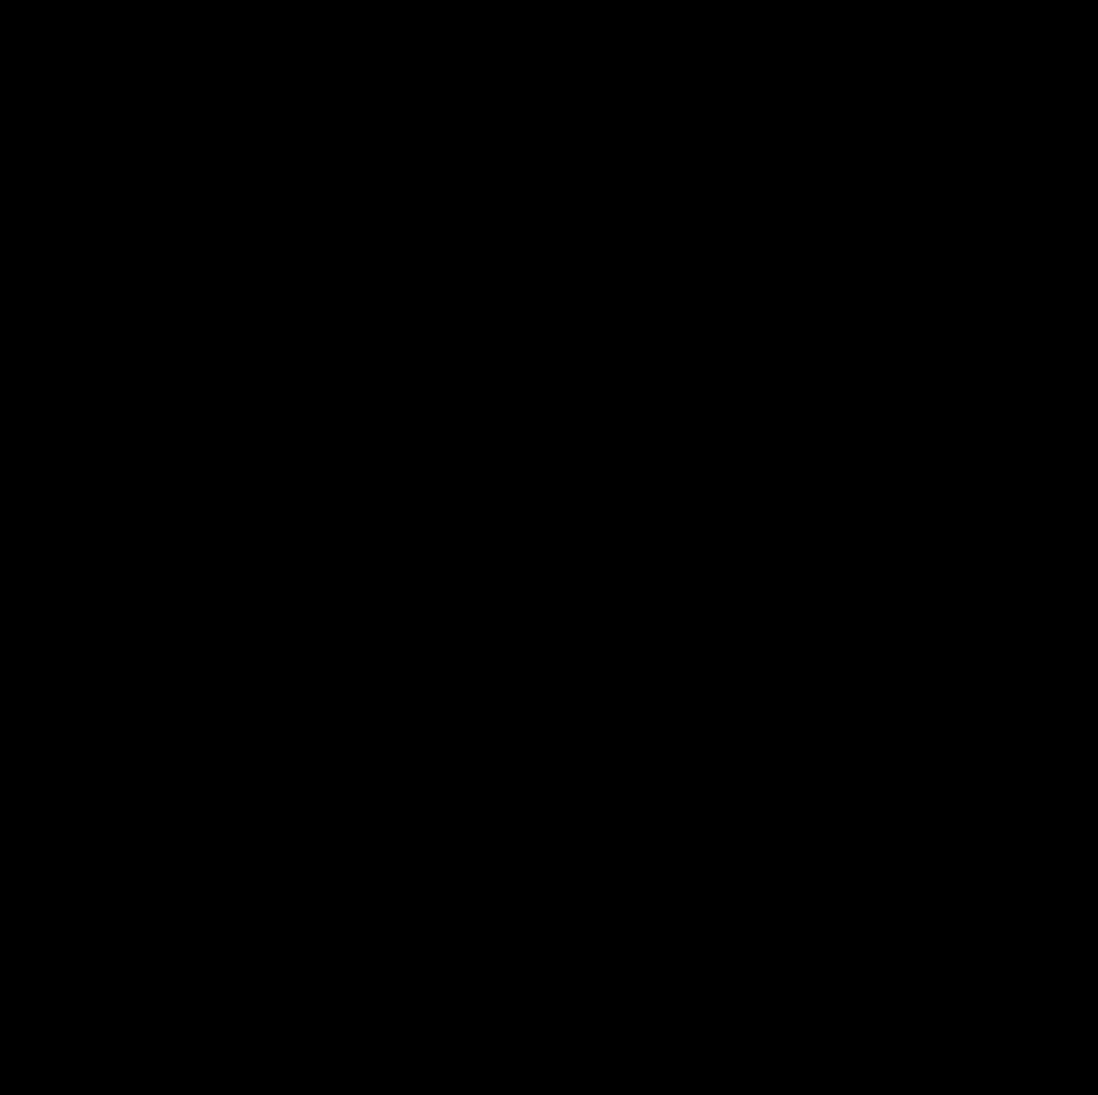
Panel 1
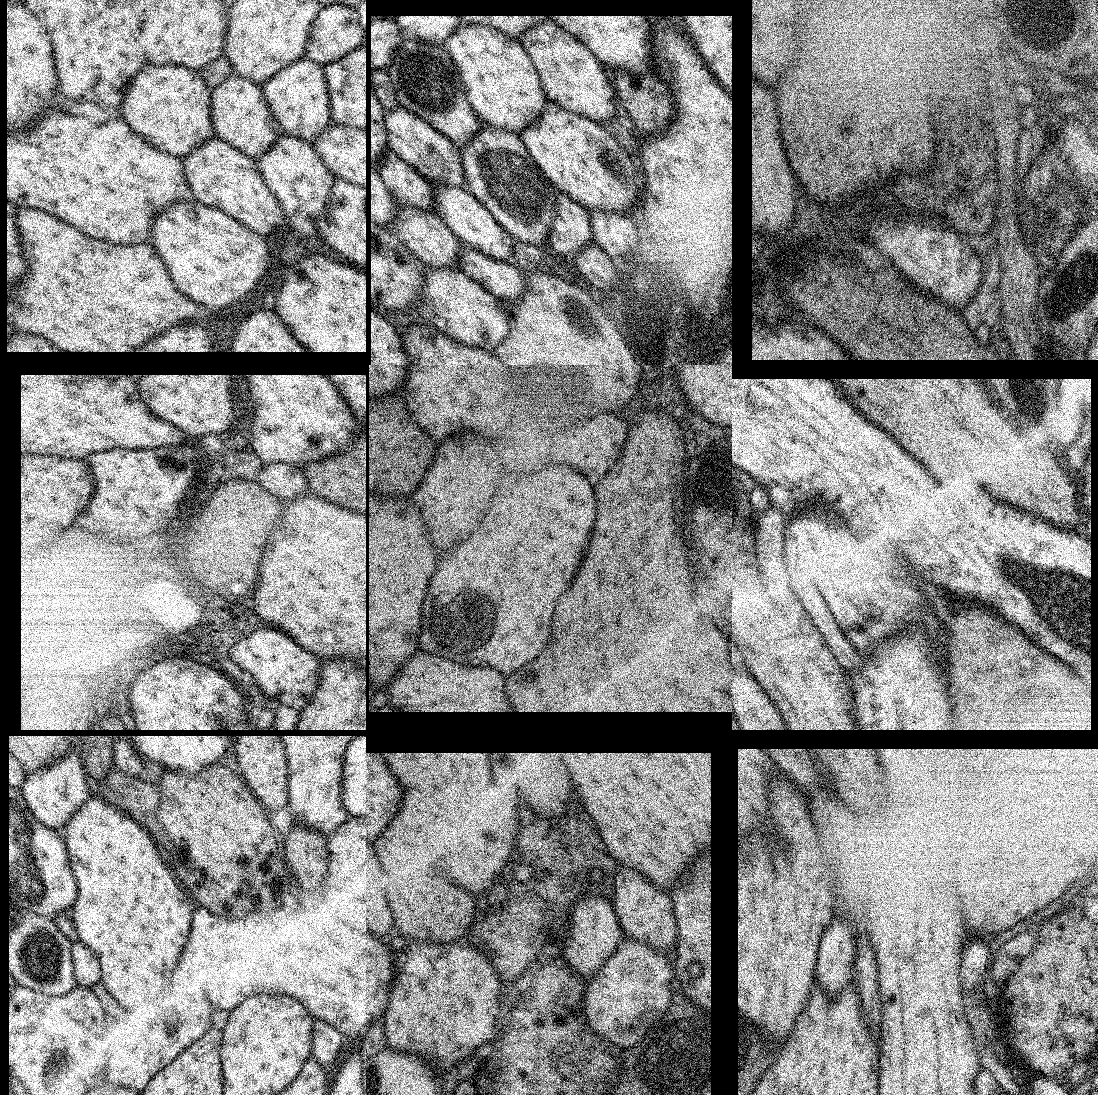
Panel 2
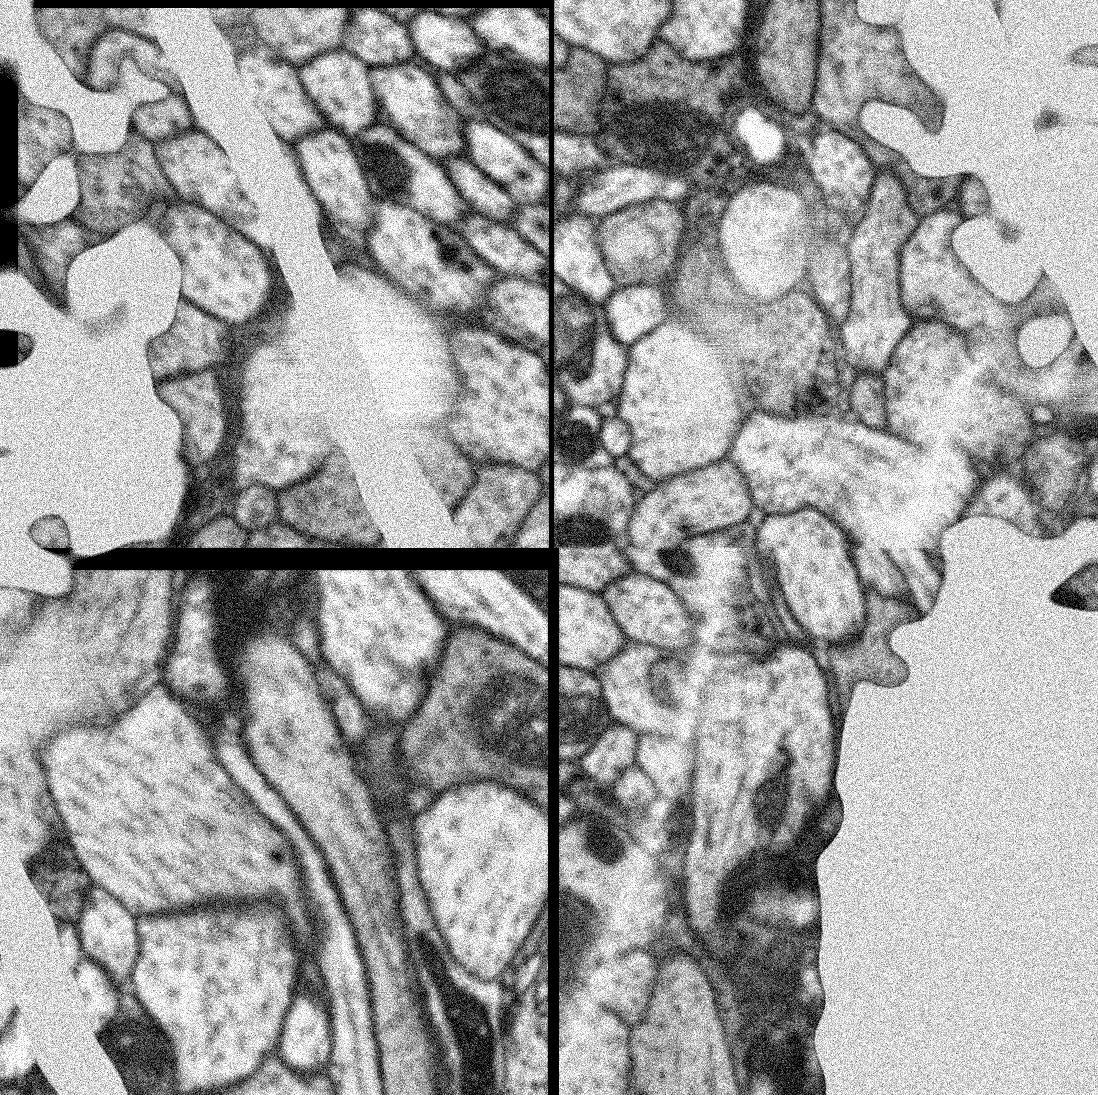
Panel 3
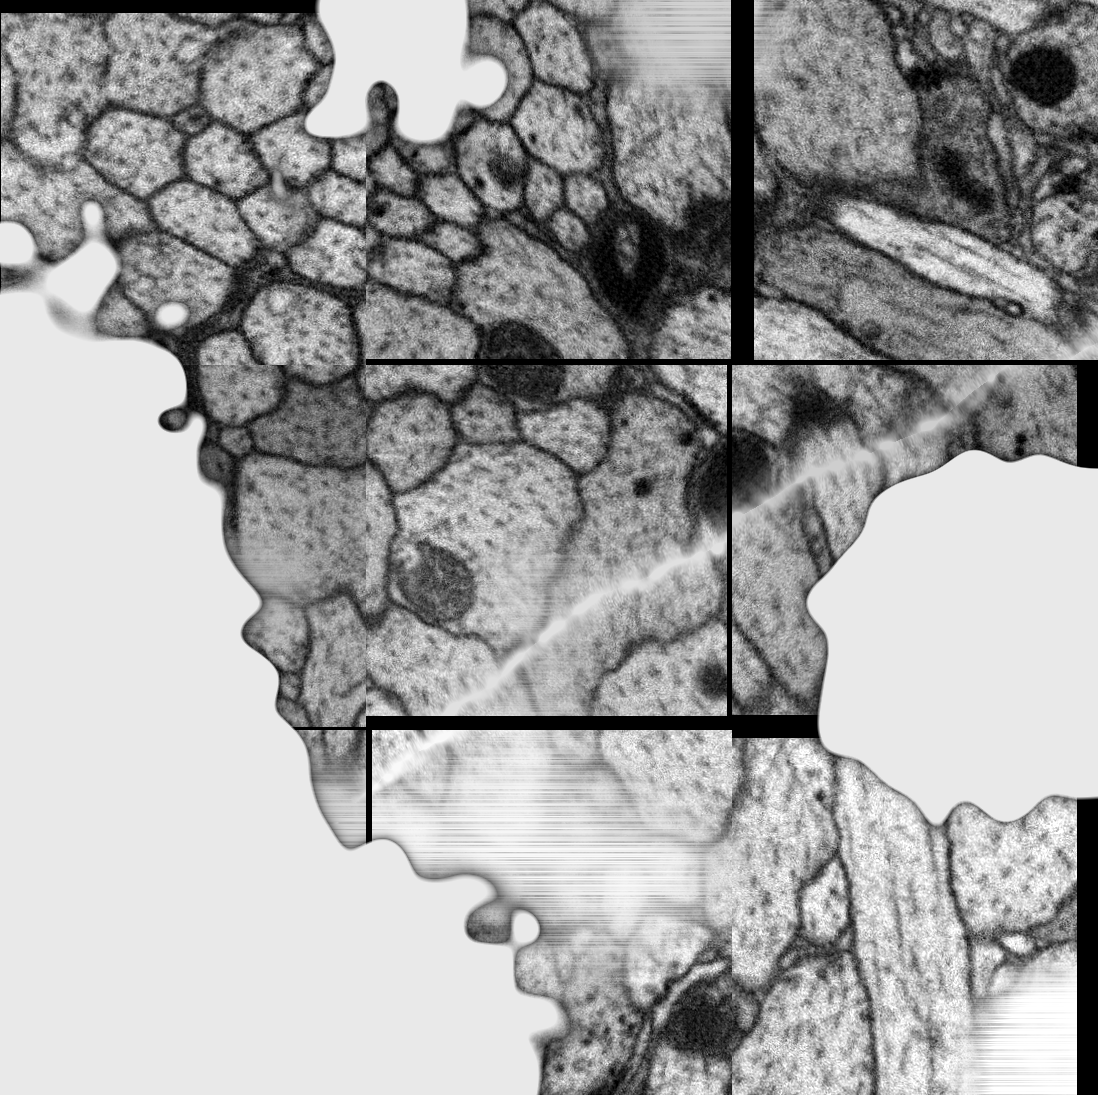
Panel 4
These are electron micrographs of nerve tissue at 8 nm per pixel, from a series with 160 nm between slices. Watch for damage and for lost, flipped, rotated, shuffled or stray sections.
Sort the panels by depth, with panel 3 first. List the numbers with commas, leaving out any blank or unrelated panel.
3, 2, 4

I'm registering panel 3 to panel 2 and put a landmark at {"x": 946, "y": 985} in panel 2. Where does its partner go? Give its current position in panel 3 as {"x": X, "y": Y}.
{"x": 451, "y": 1028}

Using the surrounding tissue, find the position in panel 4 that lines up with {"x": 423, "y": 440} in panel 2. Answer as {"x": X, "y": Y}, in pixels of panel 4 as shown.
{"x": 376, "y": 416}

